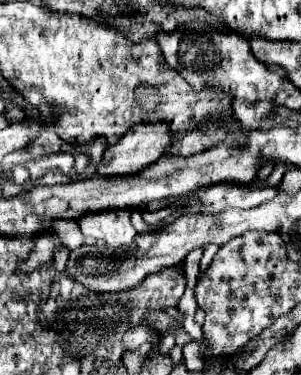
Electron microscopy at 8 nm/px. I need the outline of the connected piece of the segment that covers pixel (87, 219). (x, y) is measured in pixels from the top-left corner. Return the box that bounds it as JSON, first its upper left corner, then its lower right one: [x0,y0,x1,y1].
[78,211,136,247]

